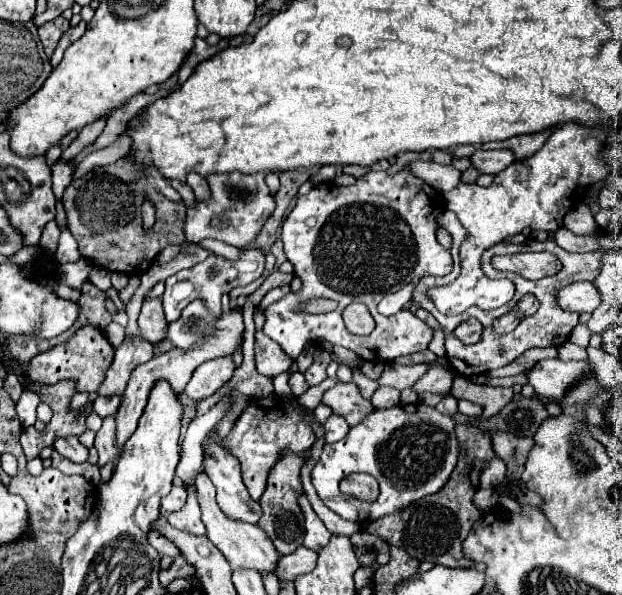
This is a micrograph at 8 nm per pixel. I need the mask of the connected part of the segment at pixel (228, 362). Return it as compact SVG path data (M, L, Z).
M218 357L218 359L210 359L206 363L202 363L190 383L186 385L186 395L192 397L194 401L200 401L204 397L210 397L212 393L216 393L224 383L228 383L232 379L236 371L236 365L232 361L232 357Z

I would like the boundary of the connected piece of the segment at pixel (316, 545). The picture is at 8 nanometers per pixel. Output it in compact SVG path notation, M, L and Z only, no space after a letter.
M302 493L298 497L298 503L304 511L304 545L308 549L320 551L324 545L328 545L330 541L330 531L324 527L324 523L318 519L318 515L314 513L310 501L306 499L306 495Z

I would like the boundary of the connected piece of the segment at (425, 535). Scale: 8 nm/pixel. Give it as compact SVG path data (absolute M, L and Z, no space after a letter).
M472 423L456 425L456 439L460 443L460 457L458 457L456 469L452 471L450 481L436 495L424 497L424 499L408 505L400 513L392 513L392 515L376 519L368 527L368 531L384 537L390 545L404 549L408 555L412 555L420 561L432 559L432 563L436 563L436 565L474 567L474 561L464 557L462 543L468 537L476 519L480 519L480 515L482 515L472 503L472 497L478 489L478 475L480 475L484 463L496 455L492 453L490 435L480 431Z

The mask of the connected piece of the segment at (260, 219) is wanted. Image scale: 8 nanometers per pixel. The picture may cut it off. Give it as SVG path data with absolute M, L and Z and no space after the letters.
M226 173L206 177L206 181L210 183L210 199L196 199L196 205L186 209L186 241L200 243L202 239L218 239L234 247L248 247L274 209L274 197L264 183L264 173L252 173L248 177L244 173Z

